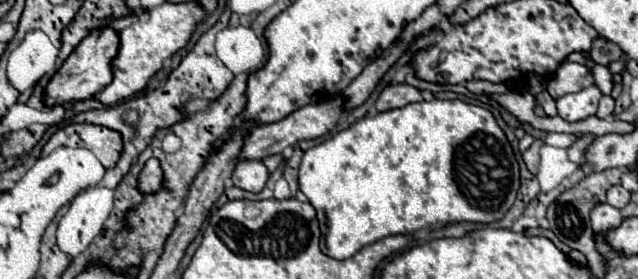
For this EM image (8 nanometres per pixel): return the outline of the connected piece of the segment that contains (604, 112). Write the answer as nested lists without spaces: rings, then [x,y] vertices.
[[[605,95],[599,103],[599,111],[597,111],[597,117],[601,119],[609,119],[611,113],[613,113],[613,107],[615,107],[615,99],[611,95]]]

